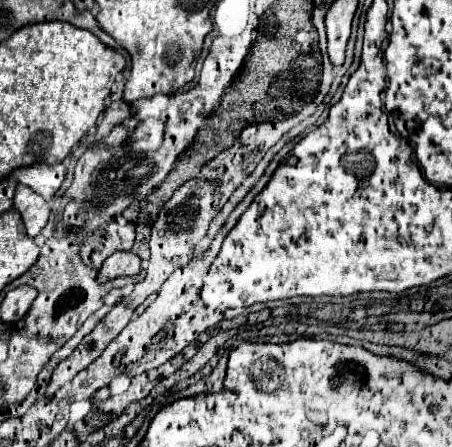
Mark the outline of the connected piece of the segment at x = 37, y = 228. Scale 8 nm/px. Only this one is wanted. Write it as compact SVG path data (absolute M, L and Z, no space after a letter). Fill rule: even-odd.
M19 186L15 192L15 198L13 198L13 206L21 214L27 234L31 238L35 238L49 220L49 214L51 214L49 202L45 198L41 198L37 192L33 192L31 188Z

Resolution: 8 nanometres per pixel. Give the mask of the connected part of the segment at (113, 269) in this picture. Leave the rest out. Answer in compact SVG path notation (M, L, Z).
M115 252L111 254L103 266L99 268L99 282L107 282L113 278L121 278L121 276L135 276L141 272L141 258L133 252Z

